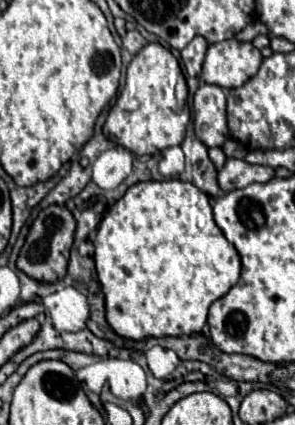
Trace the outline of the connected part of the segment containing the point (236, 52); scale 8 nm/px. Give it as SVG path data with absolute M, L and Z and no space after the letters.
M220 41L208 47L200 79L222 89L242 87L258 71L260 63L262 55L252 43Z

